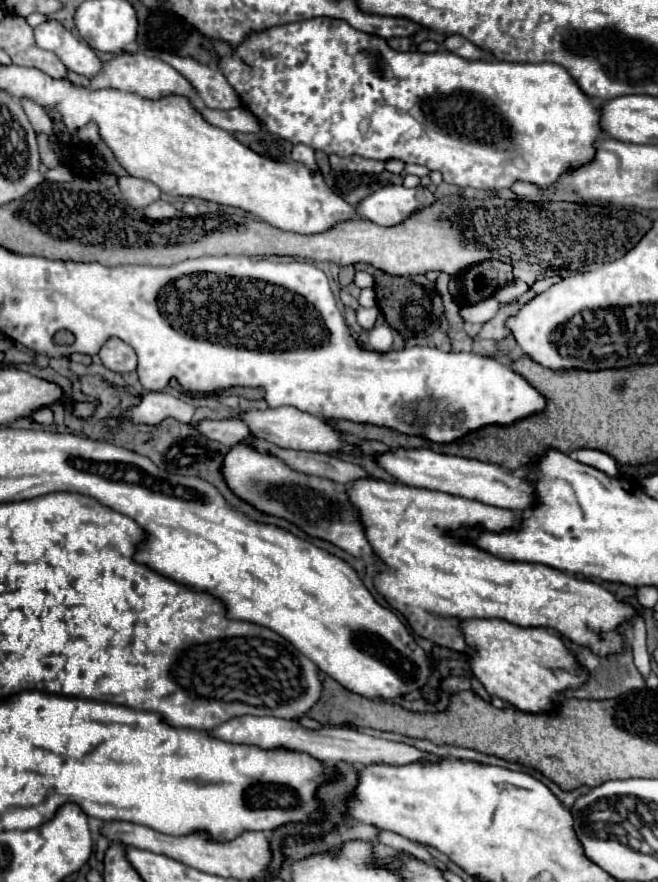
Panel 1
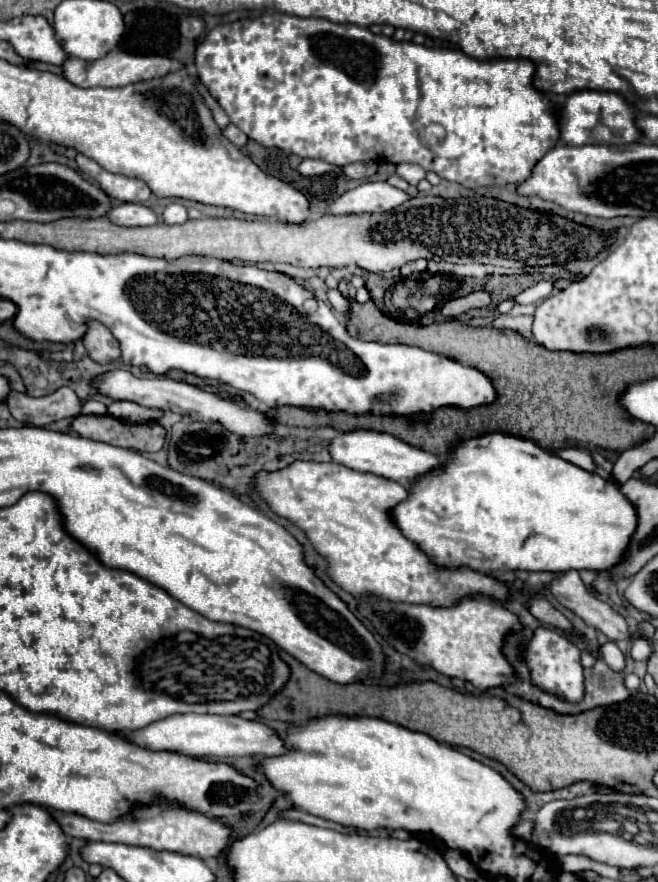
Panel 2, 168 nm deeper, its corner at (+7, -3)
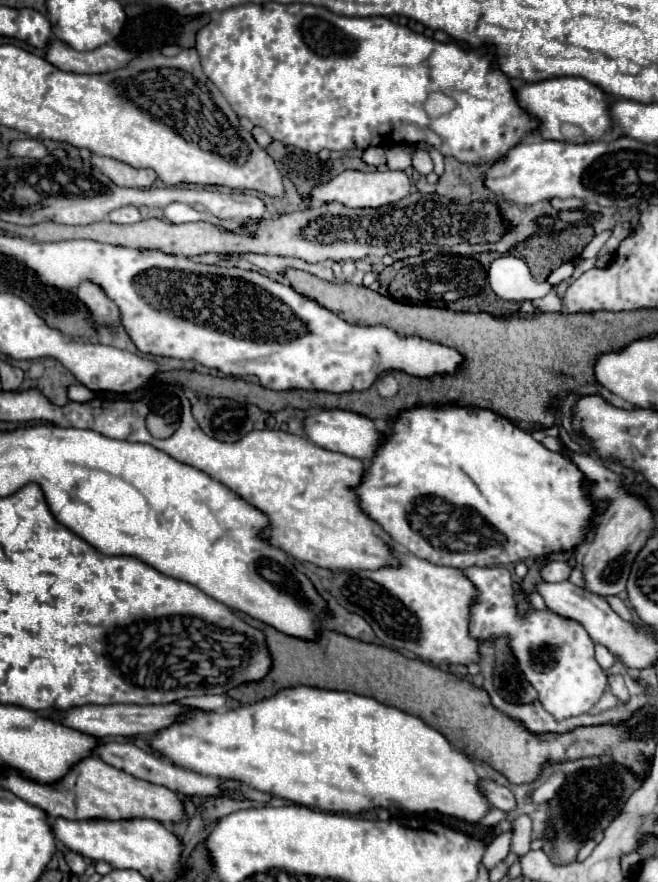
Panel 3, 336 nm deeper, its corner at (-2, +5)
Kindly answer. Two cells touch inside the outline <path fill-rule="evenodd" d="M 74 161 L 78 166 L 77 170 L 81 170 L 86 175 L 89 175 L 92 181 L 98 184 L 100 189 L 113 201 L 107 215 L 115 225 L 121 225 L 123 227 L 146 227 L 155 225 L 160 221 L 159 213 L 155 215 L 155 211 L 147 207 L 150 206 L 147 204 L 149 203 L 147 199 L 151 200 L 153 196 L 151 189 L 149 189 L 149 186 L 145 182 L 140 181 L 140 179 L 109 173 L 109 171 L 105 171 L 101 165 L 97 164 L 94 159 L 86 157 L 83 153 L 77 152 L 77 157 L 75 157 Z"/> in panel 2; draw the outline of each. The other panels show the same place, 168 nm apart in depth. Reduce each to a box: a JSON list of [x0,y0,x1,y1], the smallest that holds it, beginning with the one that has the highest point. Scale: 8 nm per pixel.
[[77,152,153,203],[107,203,160,227]]

